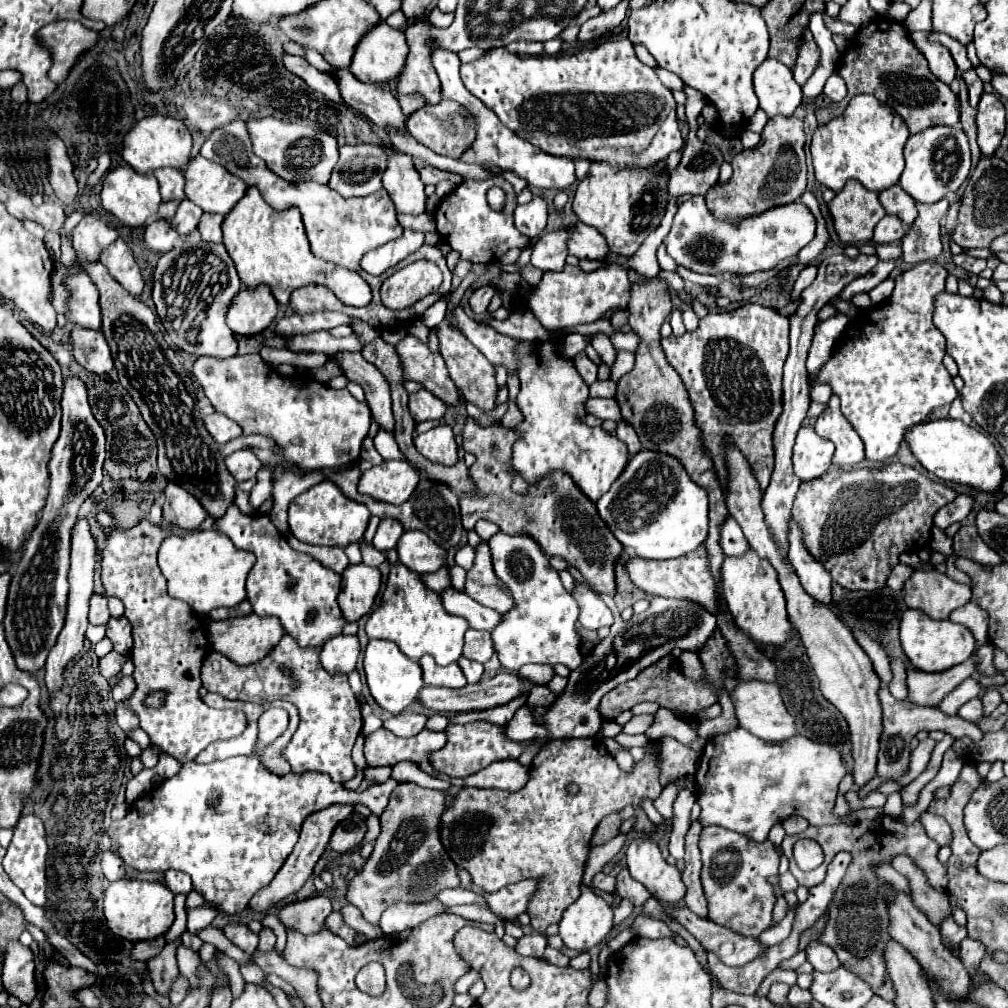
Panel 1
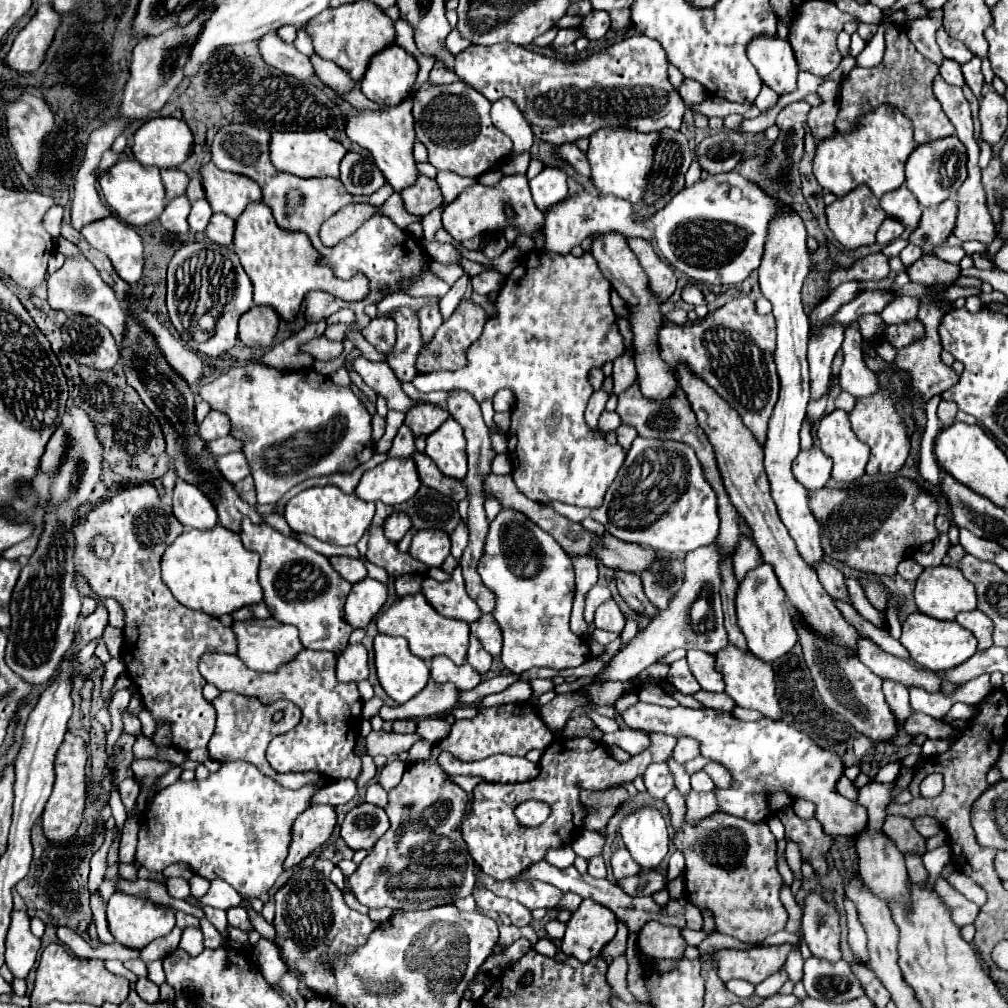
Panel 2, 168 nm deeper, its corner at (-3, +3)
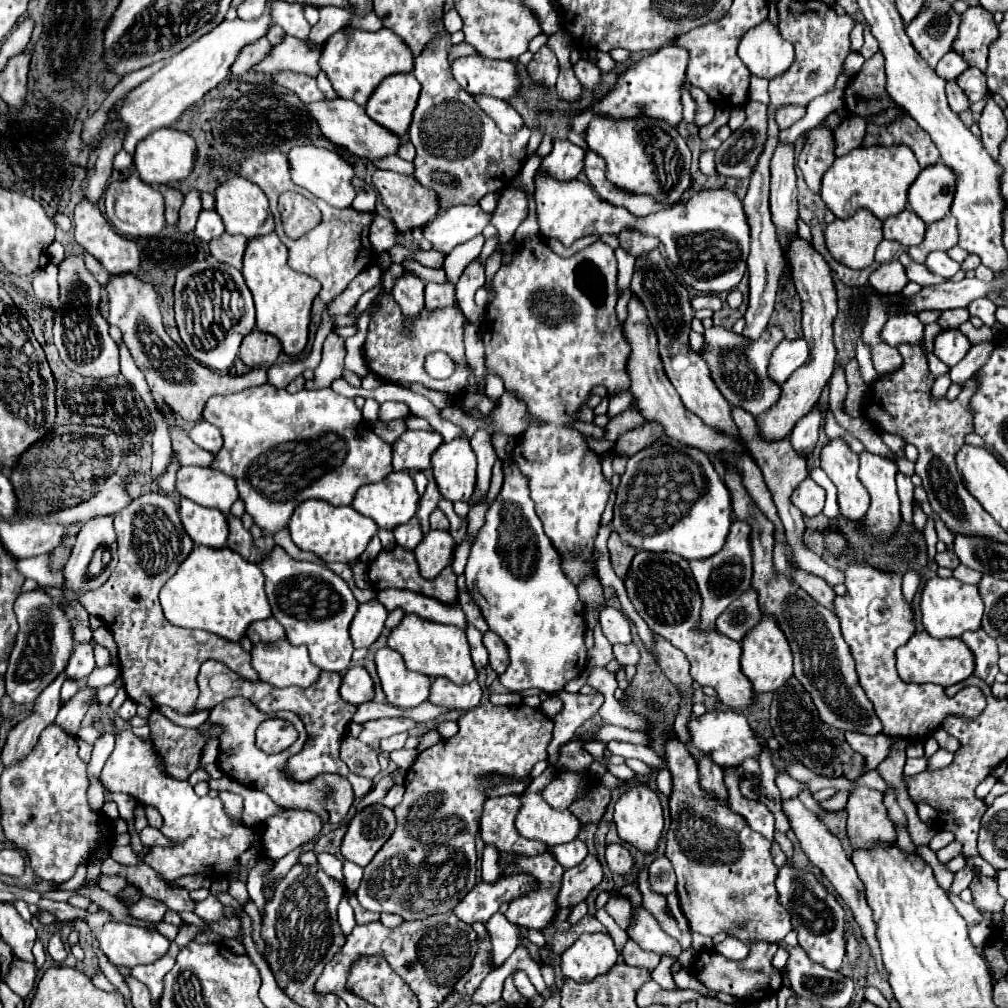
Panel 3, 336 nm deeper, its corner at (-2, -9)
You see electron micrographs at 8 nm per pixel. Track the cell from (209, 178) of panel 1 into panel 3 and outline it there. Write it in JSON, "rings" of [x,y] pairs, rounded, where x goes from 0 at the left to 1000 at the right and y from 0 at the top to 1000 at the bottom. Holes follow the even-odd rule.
{"rings":[[[229,177],[213,188],[213,198],[215,198],[213,208],[221,216],[225,232],[241,232],[243,236],[249,238],[249,236],[271,230],[273,222],[271,222],[271,216],[267,210],[267,198],[261,192],[261,188],[257,185],[253,185],[251,181],[247,181],[243,177]]]}

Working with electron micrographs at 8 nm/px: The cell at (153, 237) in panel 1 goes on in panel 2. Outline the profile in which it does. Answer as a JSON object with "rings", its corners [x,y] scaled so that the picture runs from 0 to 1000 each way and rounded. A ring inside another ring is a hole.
{"rings":[[[177,194],[171,200],[165,202],[159,222],[169,230],[169,232],[185,232],[187,230],[187,210],[188,210],[188,200],[185,194]]]}

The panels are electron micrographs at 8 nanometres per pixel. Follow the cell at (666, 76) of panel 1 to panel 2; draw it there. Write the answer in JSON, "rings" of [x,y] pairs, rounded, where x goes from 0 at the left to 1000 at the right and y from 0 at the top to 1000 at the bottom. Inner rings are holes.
{"rings":[[[683,77],[677,81],[677,85],[673,87],[673,91],[675,91],[677,99],[679,99],[683,105],[692,103],[692,101],[696,101],[696,99],[702,95],[702,91],[700,91],[700,87],[698,87],[696,83],[692,83],[690,79],[683,79]]]}

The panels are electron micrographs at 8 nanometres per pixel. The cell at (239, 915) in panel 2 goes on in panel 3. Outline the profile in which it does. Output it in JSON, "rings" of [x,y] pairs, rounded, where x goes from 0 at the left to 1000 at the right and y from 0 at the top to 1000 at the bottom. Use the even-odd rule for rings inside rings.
{"rings":[[[205,889],[203,893],[199,893],[199,895],[191,895],[191,899],[193,899],[193,907],[195,909],[199,909],[201,913],[219,913],[221,911],[221,897],[213,891],[213,889]]]}

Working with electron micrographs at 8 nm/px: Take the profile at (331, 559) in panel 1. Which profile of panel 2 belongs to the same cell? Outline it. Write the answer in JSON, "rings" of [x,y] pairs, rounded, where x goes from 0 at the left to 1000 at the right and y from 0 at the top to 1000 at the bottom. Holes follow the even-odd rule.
{"rings":[[[327,552],[325,554],[329,563],[345,577],[355,577],[363,571],[363,563],[357,556],[351,556],[351,554],[345,554],[345,552]]]}

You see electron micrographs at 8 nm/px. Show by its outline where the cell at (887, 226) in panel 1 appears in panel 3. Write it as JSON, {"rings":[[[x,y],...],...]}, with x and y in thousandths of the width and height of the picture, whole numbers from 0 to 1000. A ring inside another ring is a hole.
{"rings":[[[876,238],[876,240],[870,244],[868,258],[870,258],[872,262],[876,262],[876,260],[882,260],[882,258],[886,258],[886,256],[888,256],[888,252],[892,250],[892,246],[894,246],[894,242],[892,242],[892,240]]]}

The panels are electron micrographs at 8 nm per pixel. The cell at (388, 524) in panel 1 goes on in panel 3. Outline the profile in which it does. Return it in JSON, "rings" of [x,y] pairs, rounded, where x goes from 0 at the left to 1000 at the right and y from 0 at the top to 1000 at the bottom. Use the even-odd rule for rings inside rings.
{"rings":[[[408,514],[408,518],[404,518],[400,522],[394,522],[394,526],[390,526],[390,530],[392,530],[394,540],[404,544],[404,546],[412,546],[412,542],[420,536],[416,514]]]}

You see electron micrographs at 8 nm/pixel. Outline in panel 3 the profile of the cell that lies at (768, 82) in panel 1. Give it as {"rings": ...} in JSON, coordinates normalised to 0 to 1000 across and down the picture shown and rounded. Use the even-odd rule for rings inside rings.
{"rings":[[[761,18],[761,22],[747,26],[735,38],[733,58],[747,73],[767,77],[785,65],[787,46],[773,34],[773,28]]]}

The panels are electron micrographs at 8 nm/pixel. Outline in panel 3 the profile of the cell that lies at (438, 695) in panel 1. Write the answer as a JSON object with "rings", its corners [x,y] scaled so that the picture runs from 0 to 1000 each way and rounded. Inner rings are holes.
{"rings":[[[376,712],[376,714],[366,714],[360,718],[360,724],[356,728],[356,734],[362,738],[372,740],[376,734],[386,732],[396,726],[406,724],[406,712]]]}

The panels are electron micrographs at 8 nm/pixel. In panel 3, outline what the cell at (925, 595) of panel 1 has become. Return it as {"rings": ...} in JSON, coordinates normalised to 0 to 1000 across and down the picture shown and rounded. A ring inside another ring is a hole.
{"rings":[[[922,573],[914,589],[916,621],[926,633],[951,633],[955,627],[971,625],[975,611],[975,595],[969,581],[959,581],[949,573]]]}

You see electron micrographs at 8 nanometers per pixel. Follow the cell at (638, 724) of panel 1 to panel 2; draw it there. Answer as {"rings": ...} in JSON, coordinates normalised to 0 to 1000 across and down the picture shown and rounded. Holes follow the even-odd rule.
{"rings":[[[633,696],[617,708],[619,716],[641,728],[655,726],[675,731],[690,732],[694,736],[696,750],[716,758],[726,768],[726,778],[718,784],[710,782],[712,804],[744,813],[760,815],[764,806],[774,806],[788,798],[788,794],[804,794],[810,798],[810,813],[815,817],[821,829],[851,829],[861,817],[861,806],[857,800],[839,794],[829,786],[829,776],[837,768],[837,756],[831,748],[813,742],[798,726],[772,714],[736,716],[726,712],[726,707],[700,704],[685,704],[679,700],[659,702],[651,698]]]}

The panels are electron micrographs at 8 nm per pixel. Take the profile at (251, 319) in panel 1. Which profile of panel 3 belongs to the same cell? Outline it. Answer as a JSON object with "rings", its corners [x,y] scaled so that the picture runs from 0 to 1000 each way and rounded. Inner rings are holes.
{"rings":[[[251,327],[241,335],[237,353],[247,365],[267,365],[279,351],[279,339],[263,329]]]}

